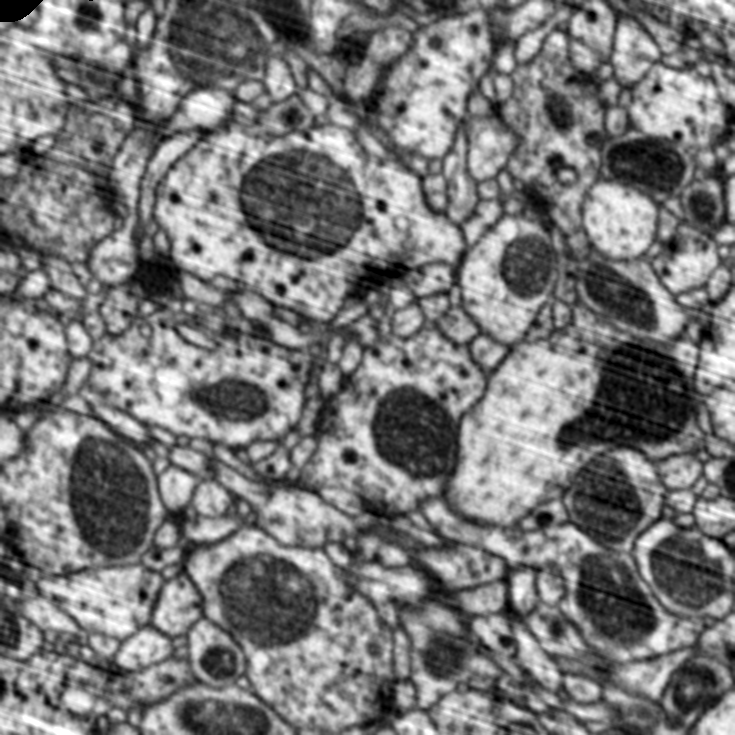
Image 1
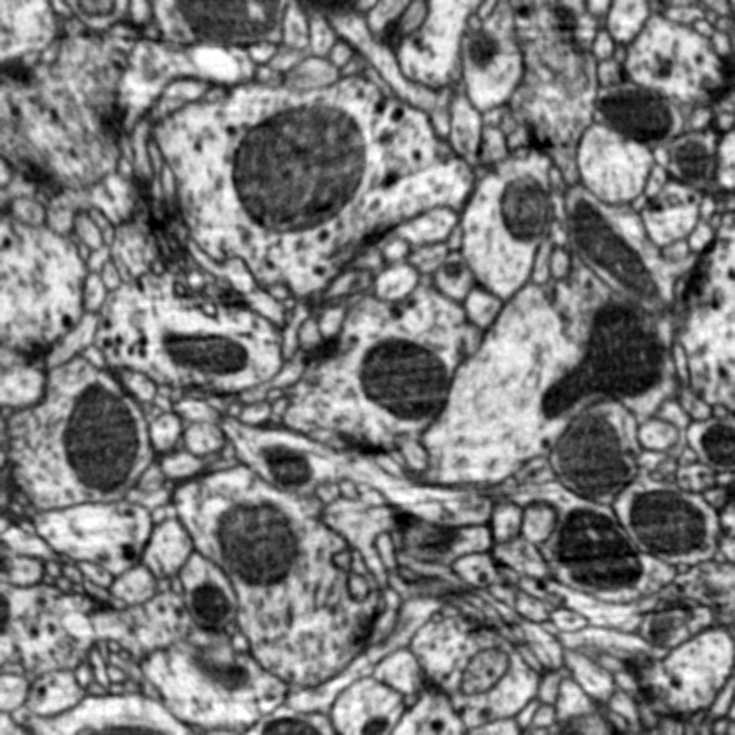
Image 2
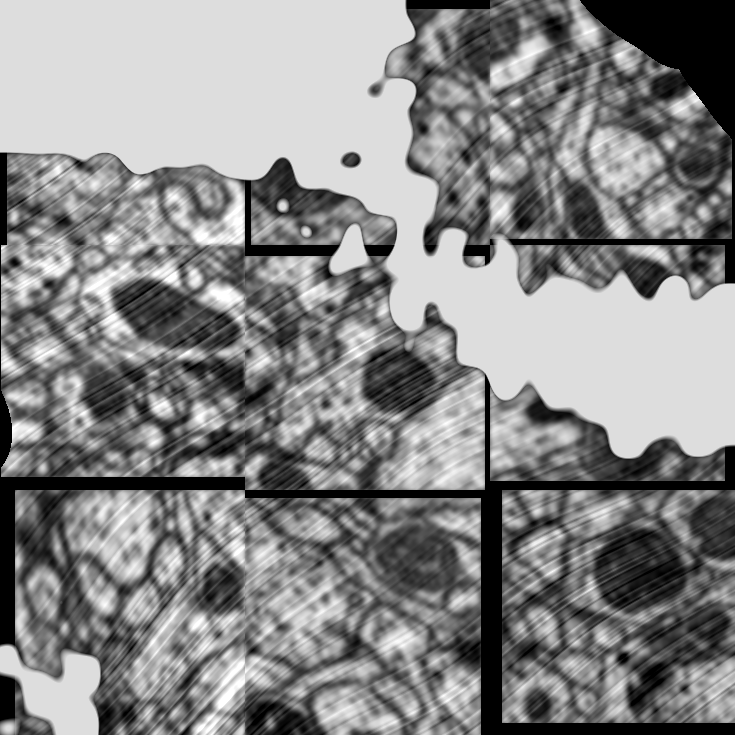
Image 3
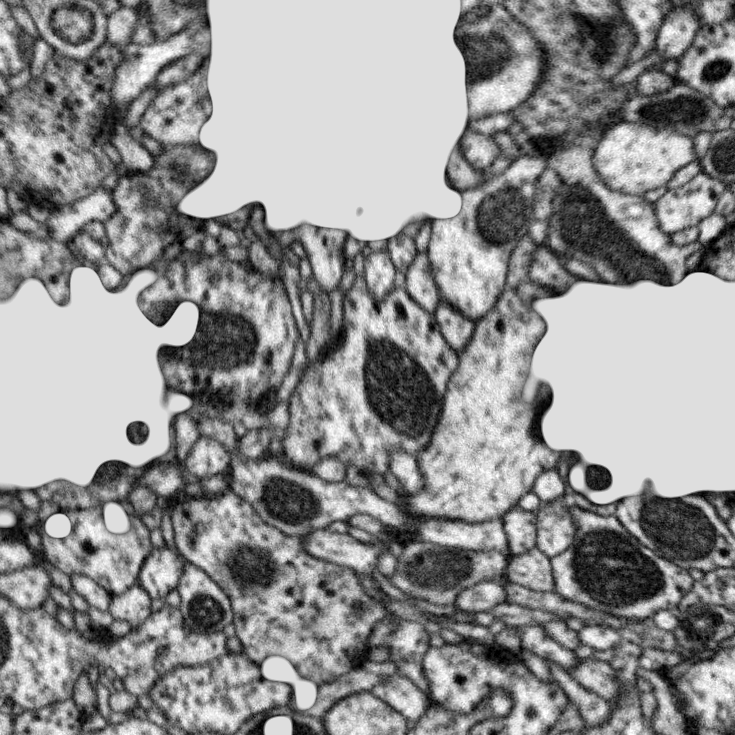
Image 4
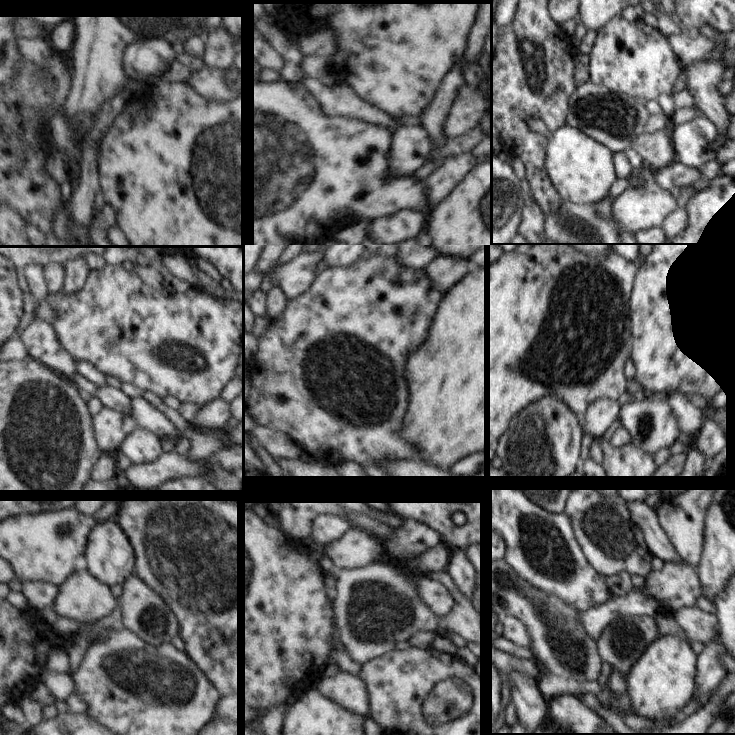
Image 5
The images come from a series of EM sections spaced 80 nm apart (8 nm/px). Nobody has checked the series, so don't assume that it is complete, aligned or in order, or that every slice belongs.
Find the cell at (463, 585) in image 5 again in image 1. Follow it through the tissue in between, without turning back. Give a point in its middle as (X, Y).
(523, 598)

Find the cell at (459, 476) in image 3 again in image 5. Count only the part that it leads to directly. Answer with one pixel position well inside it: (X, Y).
(536, 317)

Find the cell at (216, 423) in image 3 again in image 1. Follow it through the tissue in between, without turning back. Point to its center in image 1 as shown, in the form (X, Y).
(212, 499)

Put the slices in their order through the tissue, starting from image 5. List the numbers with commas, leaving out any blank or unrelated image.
5, 1, 2, 4, 3

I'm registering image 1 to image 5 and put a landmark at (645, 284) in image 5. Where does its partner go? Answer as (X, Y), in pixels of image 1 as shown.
(707, 356)

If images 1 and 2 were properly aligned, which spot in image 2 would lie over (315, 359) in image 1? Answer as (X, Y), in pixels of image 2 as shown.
(292, 322)

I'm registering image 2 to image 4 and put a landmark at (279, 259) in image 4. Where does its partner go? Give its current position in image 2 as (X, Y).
(262, 304)

